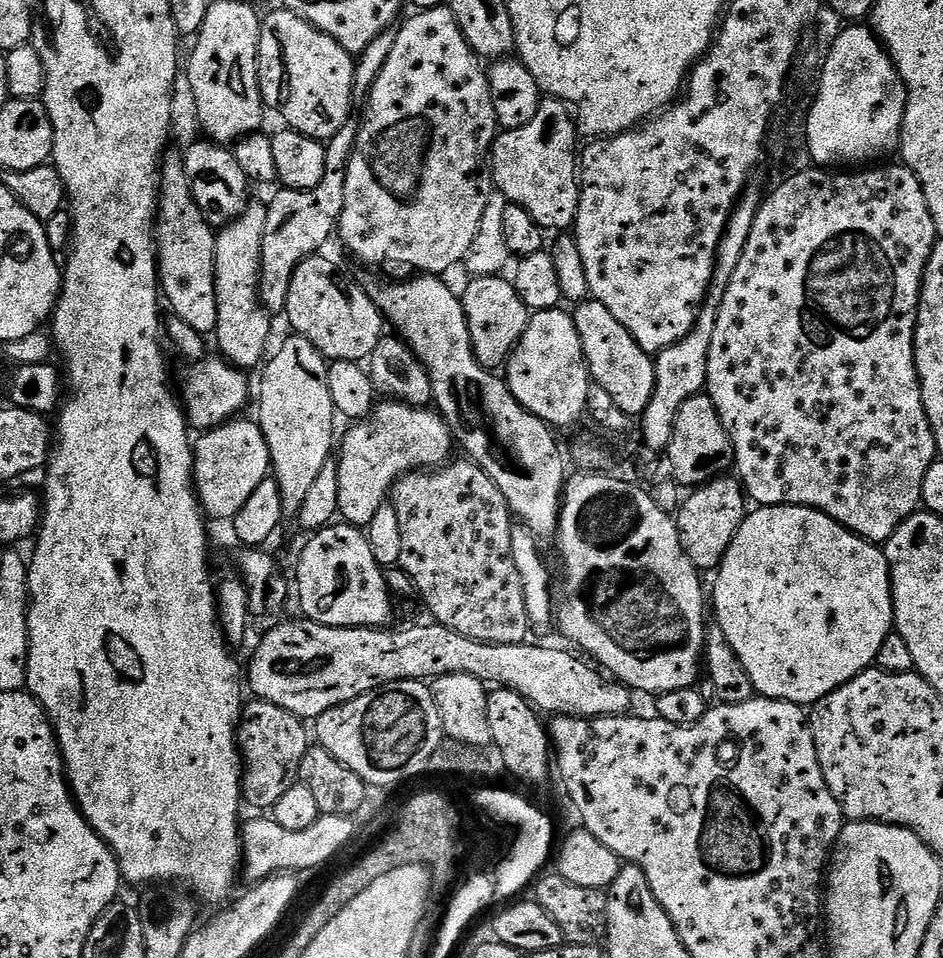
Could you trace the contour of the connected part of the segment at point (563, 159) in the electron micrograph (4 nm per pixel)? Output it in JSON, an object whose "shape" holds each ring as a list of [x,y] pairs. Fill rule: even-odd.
{"shape":[[[551,98],[541,99],[538,110],[530,122],[521,128],[509,128],[497,135],[492,143],[490,153],[490,171],[495,191],[502,193],[509,204],[522,206],[534,218],[540,228],[560,234],[571,229],[576,222],[578,206],[580,205],[580,181],[578,179],[578,129],[574,119],[574,112],[569,105]]]}

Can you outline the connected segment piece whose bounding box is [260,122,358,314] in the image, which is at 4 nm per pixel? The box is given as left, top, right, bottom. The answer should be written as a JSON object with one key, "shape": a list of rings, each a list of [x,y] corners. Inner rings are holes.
{"shape":[[[350,122],[346,126],[342,126],[342,130],[338,130],[338,134],[334,134],[328,139],[326,142],[326,174],[322,178],[322,182],[318,182],[318,186],[314,186],[310,190],[281,187],[280,193],[272,201],[267,201],[266,238],[262,238],[262,258],[260,259],[260,301],[269,314],[284,312],[286,298],[290,298],[290,282],[294,278],[294,270],[298,270],[298,266],[306,258],[317,255],[323,249],[320,247],[331,236],[333,239],[334,233],[337,231],[346,198],[344,187],[346,186],[348,163],[356,145],[357,131],[357,125]]]}

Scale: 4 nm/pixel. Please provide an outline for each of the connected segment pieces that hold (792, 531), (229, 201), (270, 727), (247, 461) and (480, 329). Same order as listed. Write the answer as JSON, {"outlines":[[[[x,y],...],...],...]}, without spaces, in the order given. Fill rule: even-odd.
{"outlines":[[[[779,504],[769,508],[760,506],[752,511],[745,515],[738,534],[734,534],[734,542],[730,542],[730,550],[726,550],[720,567],[715,569],[716,585],[712,588],[712,596],[710,592],[710,608],[711,611],[712,608],[716,611],[715,623],[722,634],[726,634],[726,642],[730,642],[734,654],[738,654],[738,662],[746,666],[750,682],[763,699],[785,700],[791,704],[811,706],[873,667],[882,642],[886,642],[886,638],[894,630],[892,575],[888,569],[888,560],[884,556],[883,547],[854,535],[849,528],[842,527],[834,518],[830,518],[825,512],[819,512],[817,508],[804,508],[801,504]]],[[[215,142],[192,144],[188,153],[183,153],[184,173],[190,182],[190,190],[194,194],[194,202],[198,202],[198,210],[206,218],[213,229],[219,230],[232,220],[237,220],[248,209],[250,197],[248,188],[250,181],[242,174],[242,166],[238,166],[235,151]]],[[[253,699],[251,703],[243,705],[238,729],[238,747],[242,761],[242,800],[247,807],[249,804],[252,808],[271,810],[278,798],[282,798],[282,794],[286,794],[286,790],[290,790],[290,786],[297,783],[304,755],[310,747],[310,732],[309,729],[308,732],[304,729],[307,728],[305,721],[282,710],[282,706],[274,706],[270,702],[257,699]]],[[[233,418],[227,424],[205,431],[201,435],[204,437],[201,440],[197,439],[194,444],[192,479],[196,486],[196,494],[200,497],[201,509],[211,519],[213,516],[216,520],[231,521],[238,514],[238,510],[242,510],[242,506],[246,506],[250,494],[254,494],[254,490],[258,490],[258,486],[262,486],[262,482],[269,479],[270,476],[272,459],[259,423],[255,419],[240,419],[244,418]]],[[[477,276],[469,279],[462,291],[464,313],[470,330],[470,342],[476,361],[483,368],[500,370],[508,363],[508,357],[518,346],[528,325],[530,309],[524,305],[511,279],[499,276]]]]}

